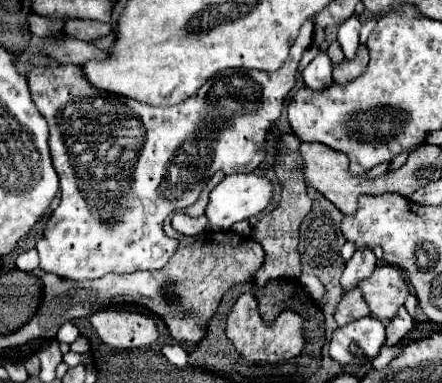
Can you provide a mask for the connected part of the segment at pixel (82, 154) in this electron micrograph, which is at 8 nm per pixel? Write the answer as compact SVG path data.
M308 19L304 21L304 25L300 27L300 33L294 41L294 45L290 47L290 55L286 59L286 63L274 71L274 73L266 73L266 71L256 71L256 69L226 69L220 71L218 75L214 75L212 79L208 79L194 97L172 105L172 107L150 107L144 103L138 103L134 99L128 97L118 97L118 95L110 95L110 93L102 93L94 87L90 87L84 79L82 79L82 71L76 65L58 65L58 67L30 67L28 71L28 85L32 91L32 99L38 107L38 111L42 113L42 117L46 119L48 127L50 127L50 155L54 161L54 169L60 175L60 205L56 211L52 211L52 215L48 217L46 225L44 225L44 235L38 239L36 243L36 251L40 253L40 267L48 273L56 273L62 275L64 279L74 279L74 281L86 281L86 279L98 279L106 273L134 273L134 271L142 271L142 269L162 269L168 259L172 257L174 249L176 249L176 241L166 237L162 223L164 219L174 211L174 209L182 209L192 205L202 189L206 187L208 179L216 173L216 171L224 171L228 173L252 173L262 161L262 143L266 139L268 129L272 127L272 123L280 117L282 113L282 105L284 99L290 95L290 91L296 87L296 75L298 75L298 63L302 59L302 53L312 45L312 37L314 37L314 21Z

